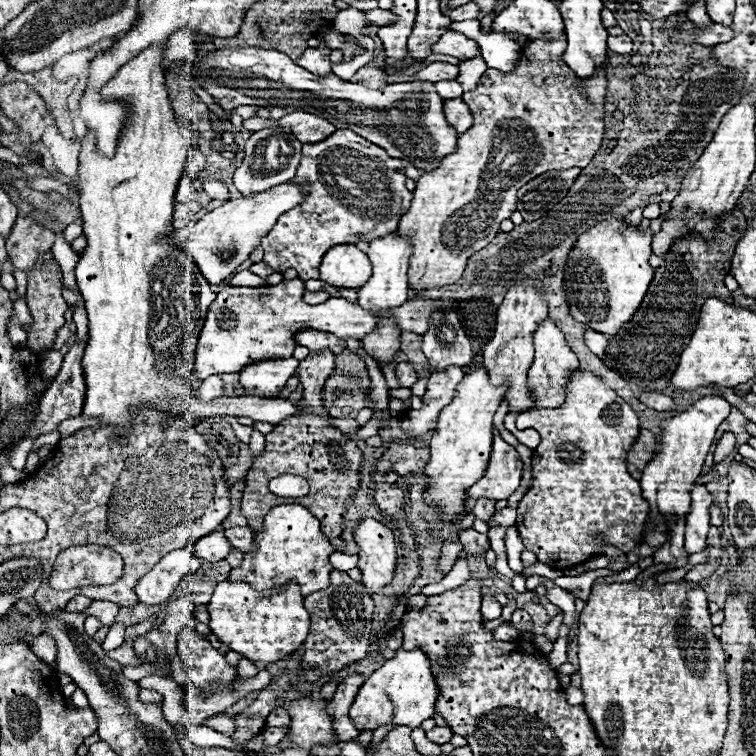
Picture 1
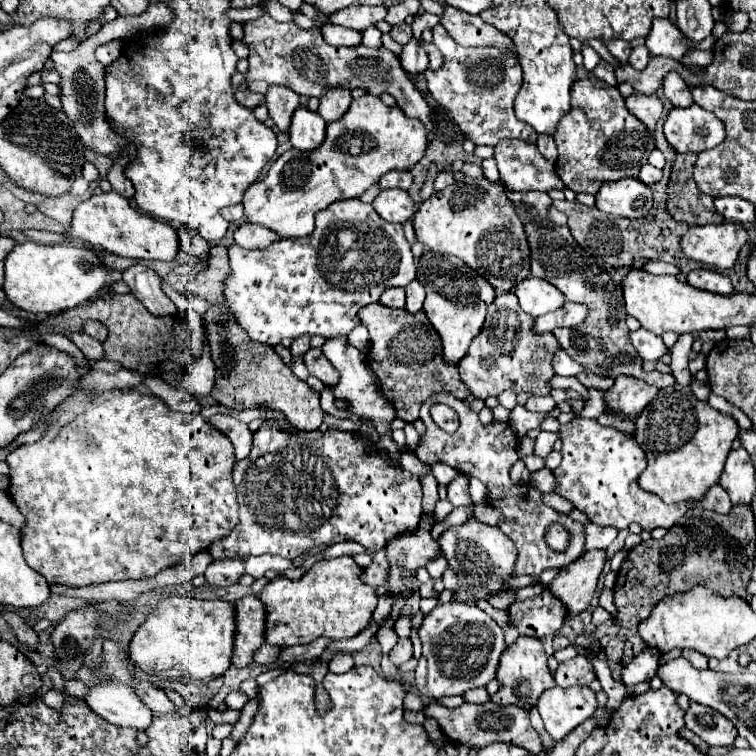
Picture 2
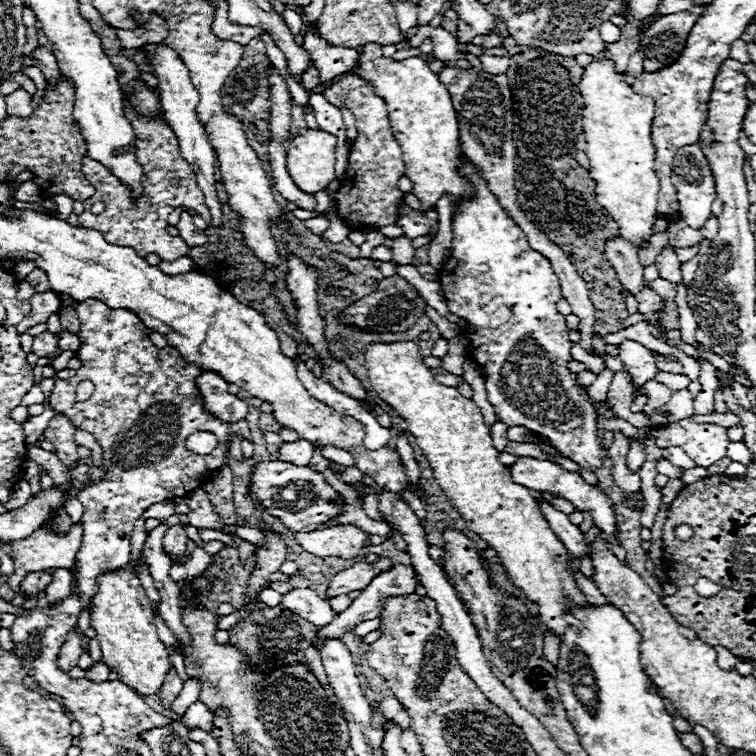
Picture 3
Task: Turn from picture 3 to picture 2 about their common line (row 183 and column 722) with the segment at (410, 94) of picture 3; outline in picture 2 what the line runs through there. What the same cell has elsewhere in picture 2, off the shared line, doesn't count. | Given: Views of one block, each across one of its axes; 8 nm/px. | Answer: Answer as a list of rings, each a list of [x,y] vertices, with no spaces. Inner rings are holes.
[[[672,384],[668,388],[658,390],[656,398],[636,418],[634,438],[638,440],[638,444],[642,444],[642,450],[648,456],[648,466],[640,476],[640,486],[648,492],[658,494],[666,504],[682,502],[682,500],[690,500],[690,498],[700,500],[704,496],[704,492],[708,492],[708,488],[718,482],[724,462],[726,462],[726,456],[728,456],[738,432],[740,432],[738,422],[730,414],[710,408],[708,402],[698,400],[690,392],[688,386]]]

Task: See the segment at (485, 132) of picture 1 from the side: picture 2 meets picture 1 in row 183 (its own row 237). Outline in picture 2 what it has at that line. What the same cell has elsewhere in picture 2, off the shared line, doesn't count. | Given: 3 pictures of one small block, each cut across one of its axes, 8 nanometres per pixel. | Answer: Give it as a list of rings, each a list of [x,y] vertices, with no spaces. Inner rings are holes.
[[[486,176],[482,178],[464,178],[454,182],[452,186],[434,192],[426,202],[420,204],[420,210],[414,216],[416,238],[438,254],[454,254],[464,260],[470,268],[474,268],[482,278],[486,278],[496,292],[514,290],[516,284],[530,276],[530,246],[526,240],[524,224],[520,222],[512,200],[506,194],[506,184],[502,180],[490,182]]]

